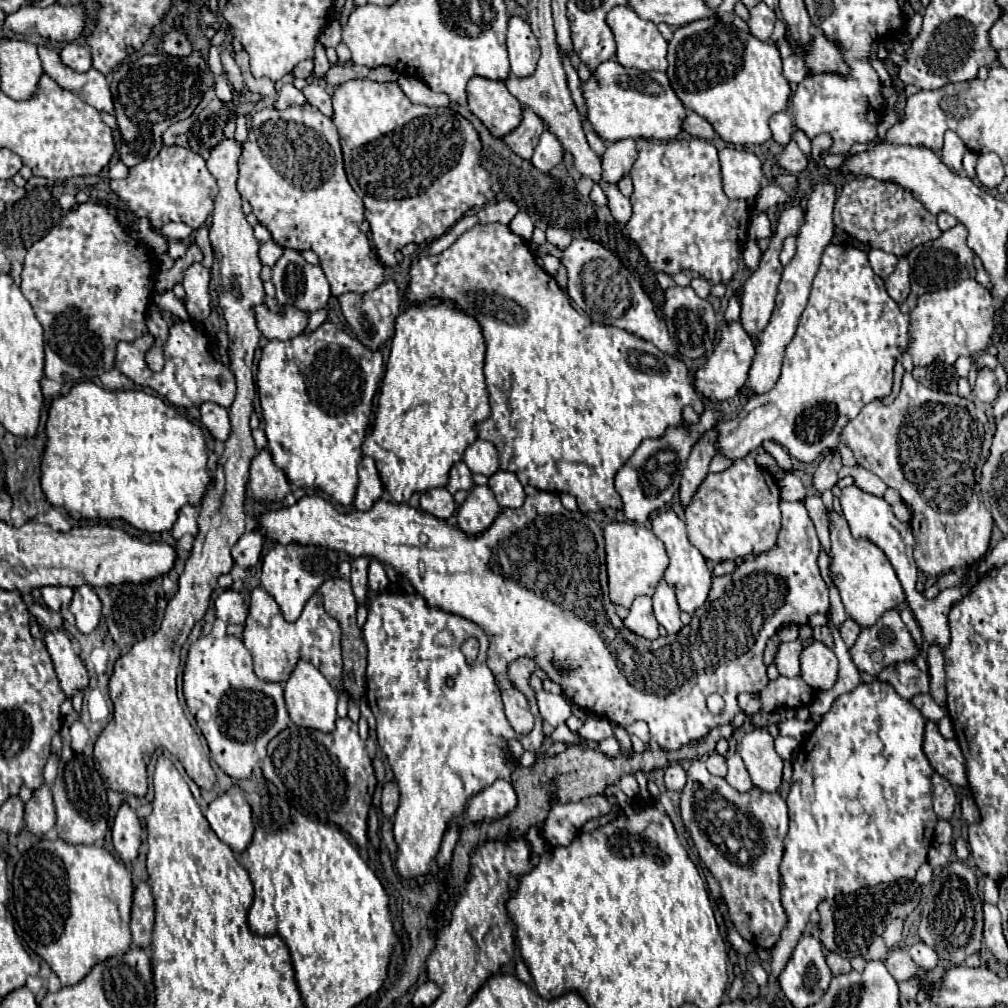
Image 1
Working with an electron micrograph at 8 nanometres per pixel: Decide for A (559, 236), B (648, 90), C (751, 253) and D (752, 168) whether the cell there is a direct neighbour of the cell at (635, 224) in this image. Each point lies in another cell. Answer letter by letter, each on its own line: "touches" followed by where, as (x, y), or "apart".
A: apart
B: touches (659, 139)
C: touches (743, 250)
D: touches (722, 183)

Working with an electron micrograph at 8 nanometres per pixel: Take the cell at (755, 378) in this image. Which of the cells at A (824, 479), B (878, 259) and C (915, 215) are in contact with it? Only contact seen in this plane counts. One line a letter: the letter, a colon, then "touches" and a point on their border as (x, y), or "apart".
A: apart
B: apart
C: touches (833, 208)

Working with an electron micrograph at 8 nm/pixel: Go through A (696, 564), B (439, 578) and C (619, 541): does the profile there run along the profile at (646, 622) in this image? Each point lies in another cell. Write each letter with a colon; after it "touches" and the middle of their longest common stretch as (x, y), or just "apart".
A: apart
B: touches (638, 634)
C: touches (638, 596)

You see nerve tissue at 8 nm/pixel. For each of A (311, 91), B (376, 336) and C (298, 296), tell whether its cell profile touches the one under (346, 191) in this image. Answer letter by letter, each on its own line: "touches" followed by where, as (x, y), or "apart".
A: touches (319, 109)
B: touches (362, 293)
C: touches (325, 278)

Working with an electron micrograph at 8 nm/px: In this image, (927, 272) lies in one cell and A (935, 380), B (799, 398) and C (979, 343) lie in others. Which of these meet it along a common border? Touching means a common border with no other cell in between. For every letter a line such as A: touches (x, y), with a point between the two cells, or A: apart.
A: apart
B: touches (901, 310)
C: touches (944, 289)

